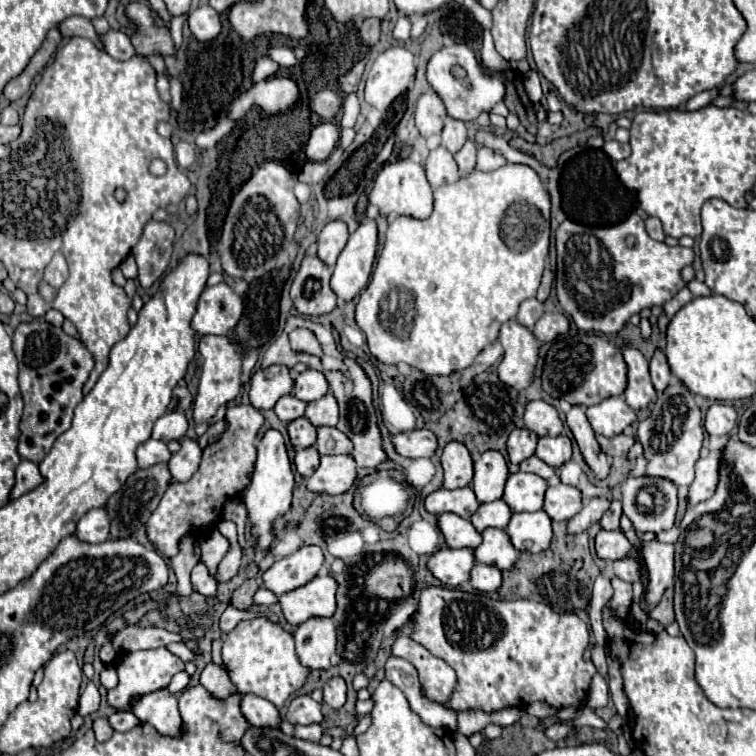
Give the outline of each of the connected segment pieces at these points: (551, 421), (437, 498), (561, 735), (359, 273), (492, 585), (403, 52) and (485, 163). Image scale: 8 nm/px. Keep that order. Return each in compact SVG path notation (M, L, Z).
M530 401L526 405L524 425L538 437L544 437L544 435L556 437L562 433L562 421L558 417L558 411L544 401Z
M462 487L462 489L454 489L454 491L438 489L438 491L430 493L424 499L424 507L432 515L456 513L464 519L470 519L472 513L476 513L476 509L480 507L480 503L476 501L476 495L472 493L470 487Z
M554 725L554 727L550 727L550 729L546 729L546 737L550 739L550 741L562 741L562 739L566 739L568 735L570 735L570 731L574 731L574 727L568 727L568 725Z
M362 223L348 239L344 251L340 253L332 279L330 289L342 301L352 301L366 285L372 273L372 263L376 257L378 247L378 231L376 223Z
M476 563L470 573L470 583L476 591L496 591L502 585L502 573L492 565Z
M392 47L378 55L364 87L364 102L371 105L372 109L367 110L369 116L363 124L368 123L375 133L392 101L406 91L408 81L414 77L414 73L414 55L408 49Z
M480 147L478 149L478 163L476 163L476 167L480 171L494 171L494 169L506 165L506 163L508 161L500 153L496 153L496 151L488 149L488 147Z

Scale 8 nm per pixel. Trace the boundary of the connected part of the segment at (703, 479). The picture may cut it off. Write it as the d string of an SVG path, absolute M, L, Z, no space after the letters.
M720 449L710 451L708 457L698 459L696 477L688 489L688 505L696 505L712 497L716 489L716 469L720 467Z

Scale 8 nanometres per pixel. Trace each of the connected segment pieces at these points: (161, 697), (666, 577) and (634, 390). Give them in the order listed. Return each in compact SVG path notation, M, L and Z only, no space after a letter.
M168 689L154 691L150 695L144 695L140 703L131 708L139 718L152 725L160 735L178 737L182 735L182 717L178 711L176 697Z
M630 531L628 539L632 545L642 547L642 561L648 571L648 585L646 585L646 595L644 603L654 607L658 605L662 593L674 585L674 545L666 545L660 541L650 541L650 543L640 543L636 533Z
M634 347L622 349L622 359L628 367L628 383L624 391L624 401L640 411L650 407L656 401L656 389L652 389L650 373L648 373L648 359Z

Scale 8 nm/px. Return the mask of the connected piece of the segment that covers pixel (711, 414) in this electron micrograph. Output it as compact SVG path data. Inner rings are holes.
M714 403L710 405L706 419L704 419L704 429L708 431L708 435L716 435L716 437L724 437L728 435L734 427L736 427L736 411L732 405L726 403Z

